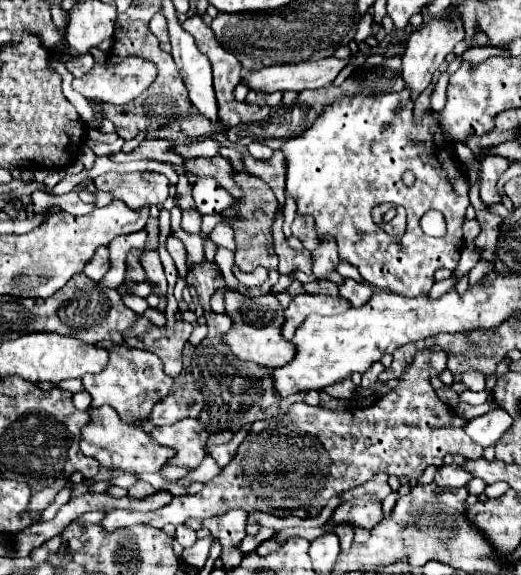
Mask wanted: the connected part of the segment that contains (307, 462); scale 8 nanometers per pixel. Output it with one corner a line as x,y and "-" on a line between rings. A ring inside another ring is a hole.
427,347
415,353
399,385
371,407
329,411
307,403
293,403
281,421
255,421
231,463
199,493
173,497
169,505
149,513
115,509
105,515
101,525
107,531
139,523
161,529
165,523
183,525
189,517
217,517
233,507
265,511
277,517
313,517
335,493
363,485
377,473
409,477
413,481
427,467
441,467
443,457
449,453
479,459
483,447
465,435
463,423
467,423
467,419
439,401
431,387
429,379
439,377
445,369
447,353
441,347

